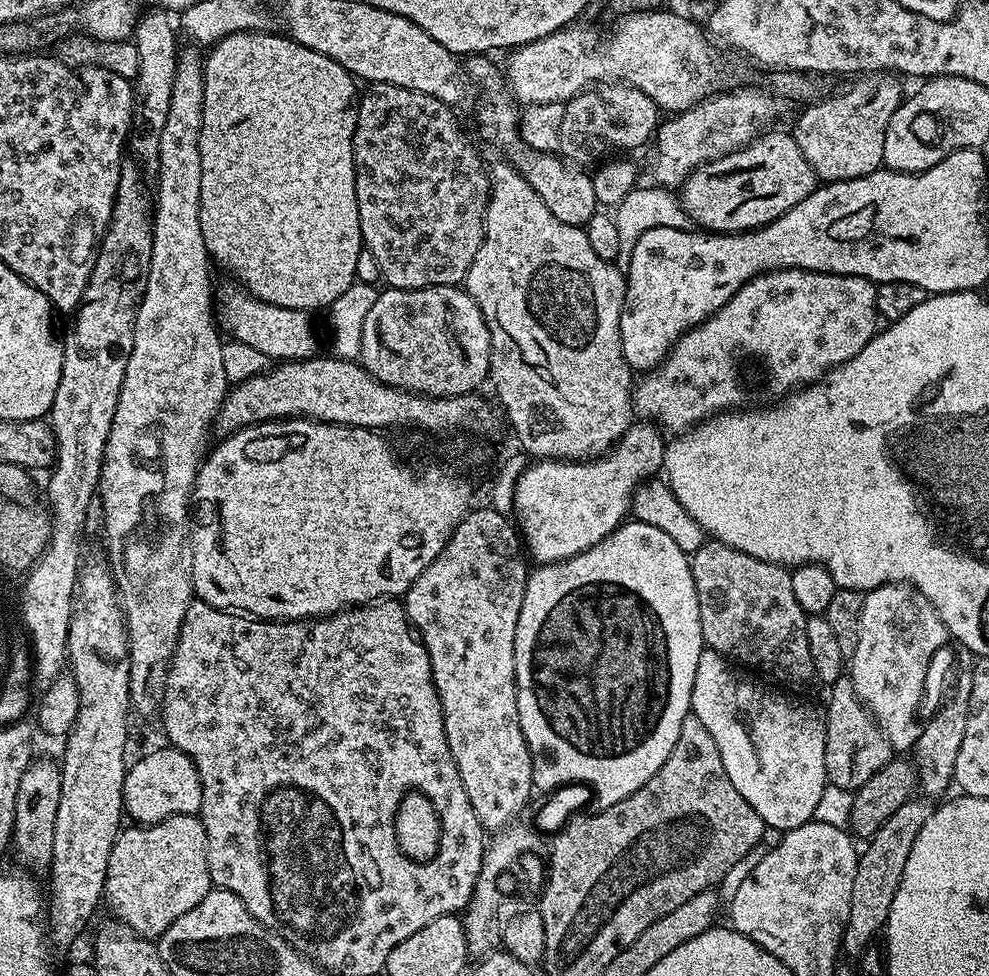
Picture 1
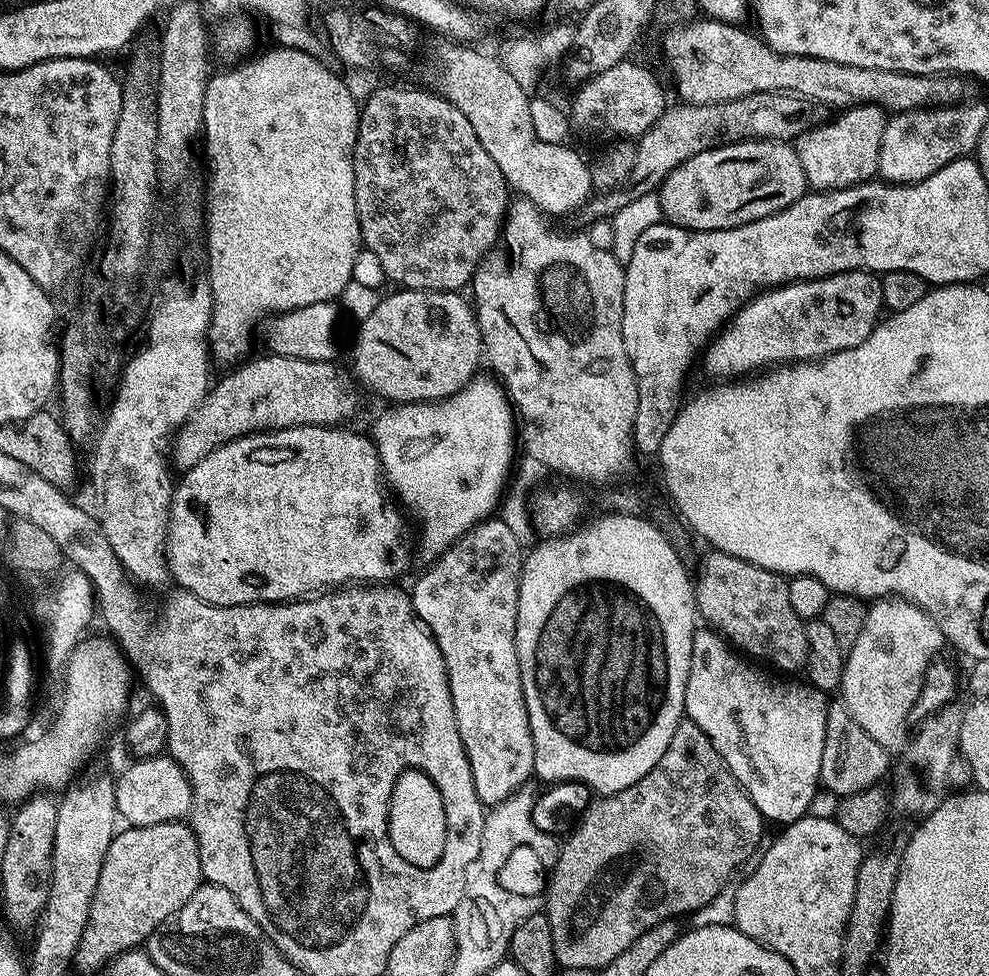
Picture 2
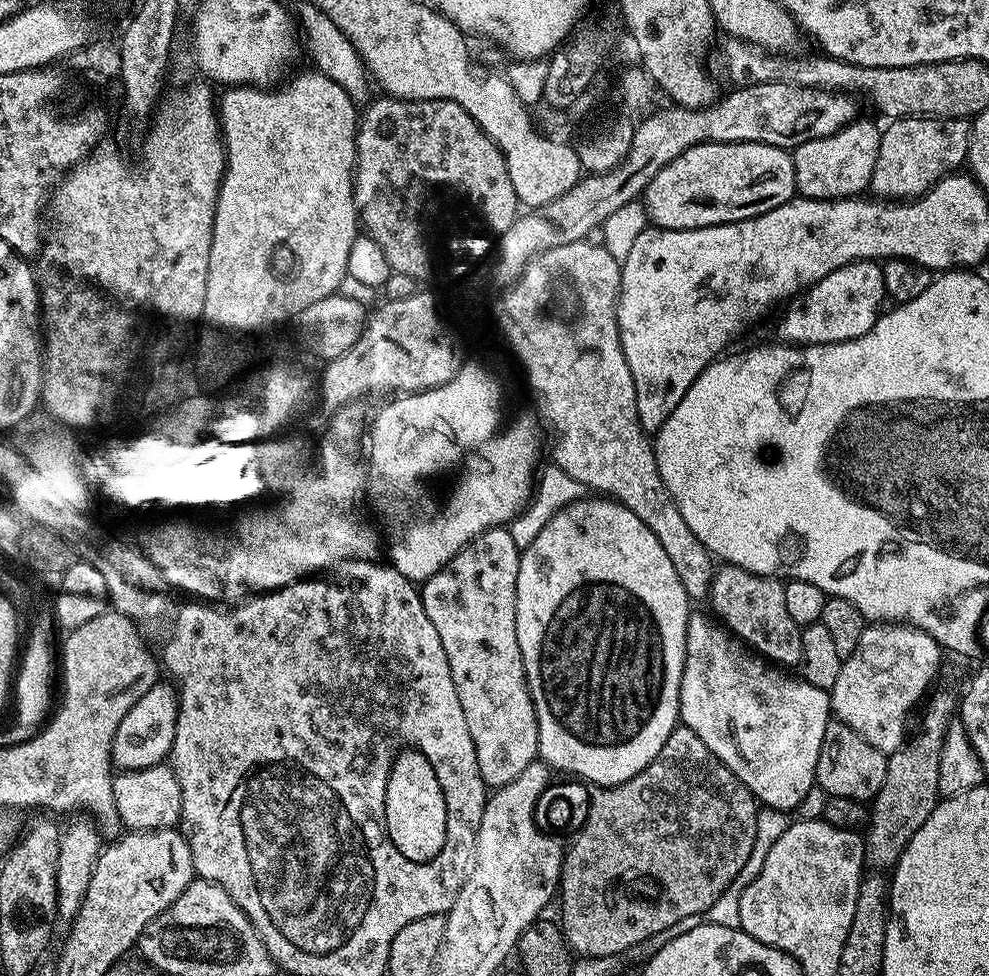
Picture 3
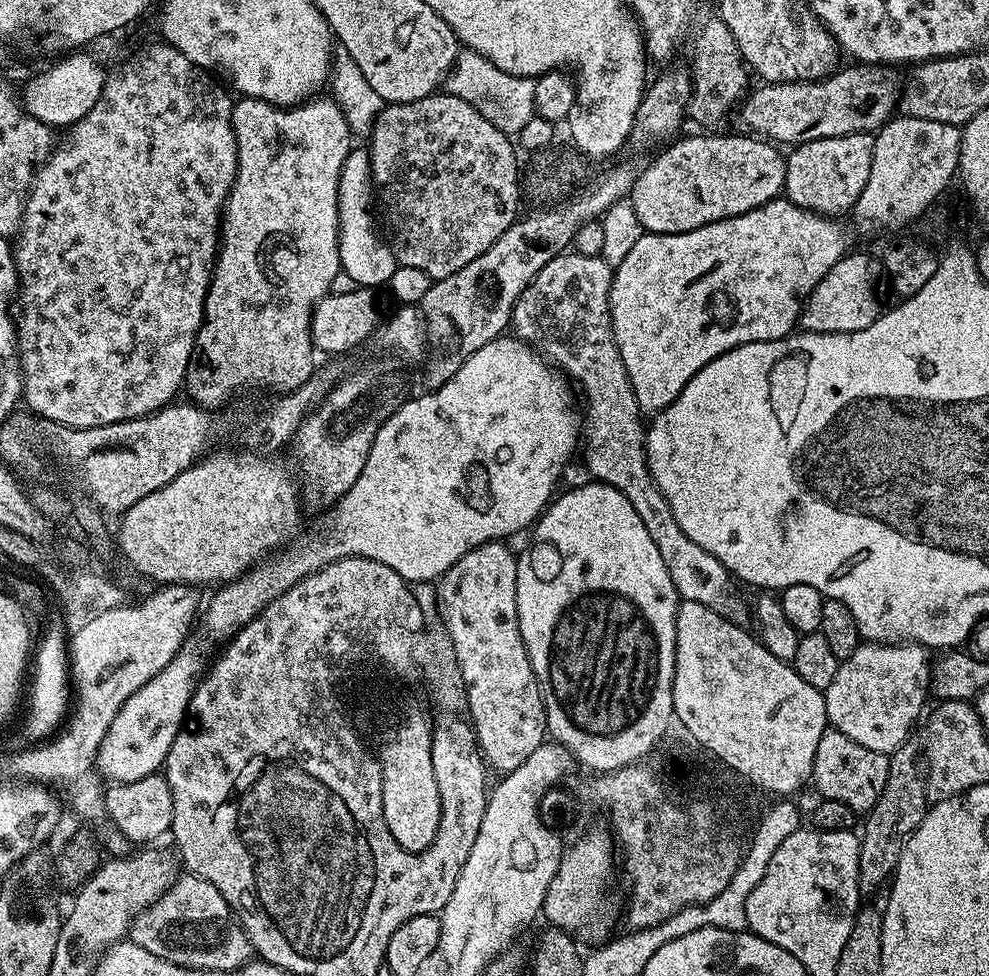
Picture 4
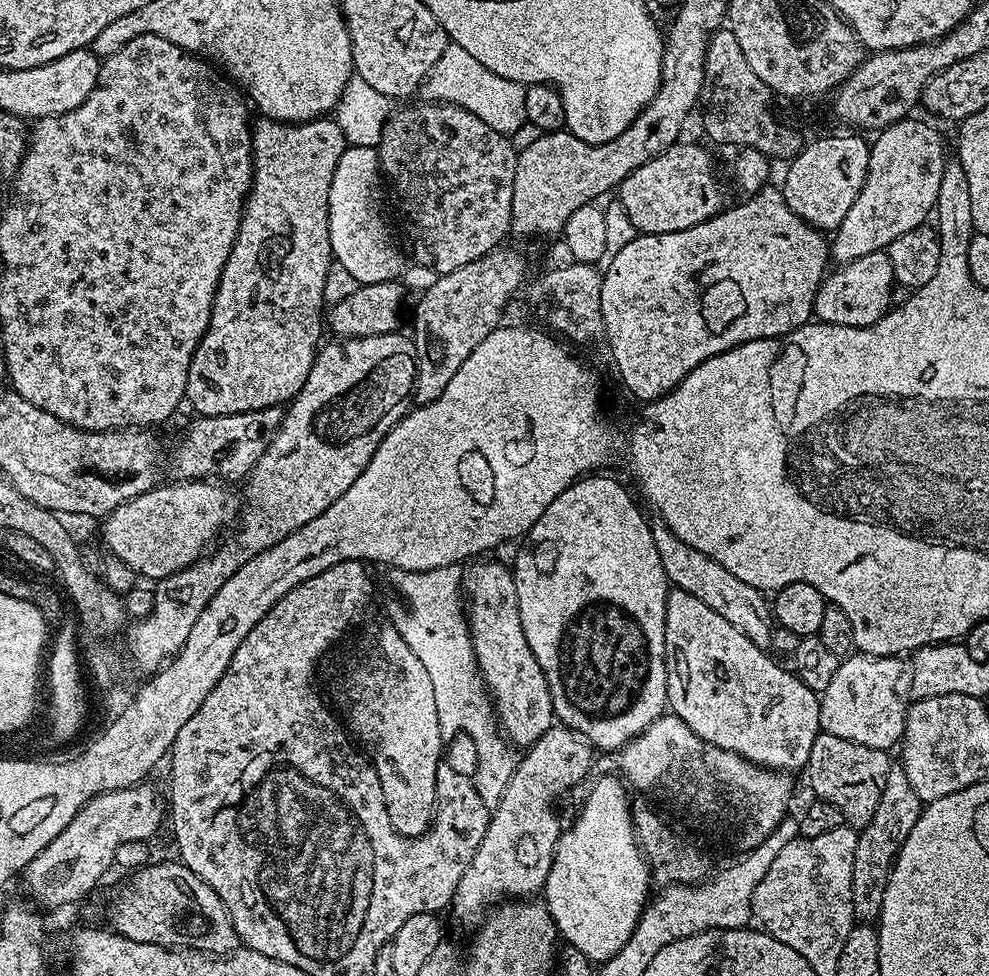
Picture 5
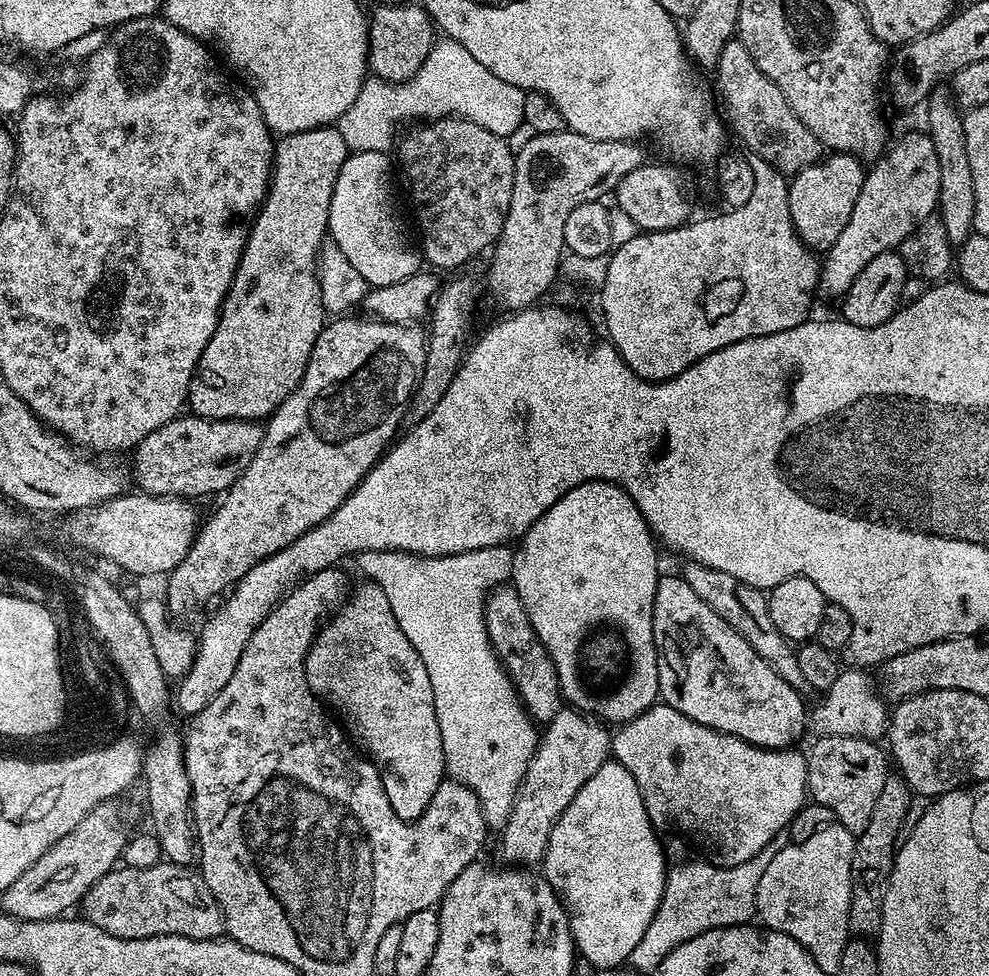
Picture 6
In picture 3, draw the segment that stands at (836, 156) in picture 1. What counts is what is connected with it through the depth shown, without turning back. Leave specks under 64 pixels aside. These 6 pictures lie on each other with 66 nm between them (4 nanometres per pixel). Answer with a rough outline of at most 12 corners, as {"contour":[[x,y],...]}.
{"contour":[[857,118],[791,149],[797,193],[846,200],[872,183],[881,131]]}

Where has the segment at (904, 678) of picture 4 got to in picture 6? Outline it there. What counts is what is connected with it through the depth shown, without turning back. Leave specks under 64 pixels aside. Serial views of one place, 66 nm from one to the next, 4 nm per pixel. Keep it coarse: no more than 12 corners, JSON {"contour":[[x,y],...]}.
{"contour":[[864,670],[841,671],[806,716],[813,737],[879,741],[890,708]]}

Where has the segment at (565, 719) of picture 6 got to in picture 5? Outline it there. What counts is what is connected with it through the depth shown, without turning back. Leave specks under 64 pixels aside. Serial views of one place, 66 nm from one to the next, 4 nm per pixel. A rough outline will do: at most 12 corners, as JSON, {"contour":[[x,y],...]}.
{"contour":[[582,733],[527,745],[491,809],[450,912],[483,917],[543,889],[552,807],[587,778]]}

